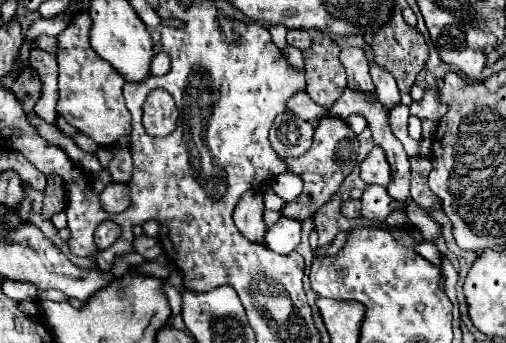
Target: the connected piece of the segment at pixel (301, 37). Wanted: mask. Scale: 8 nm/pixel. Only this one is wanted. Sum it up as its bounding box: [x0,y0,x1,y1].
[288,30,312,50]

